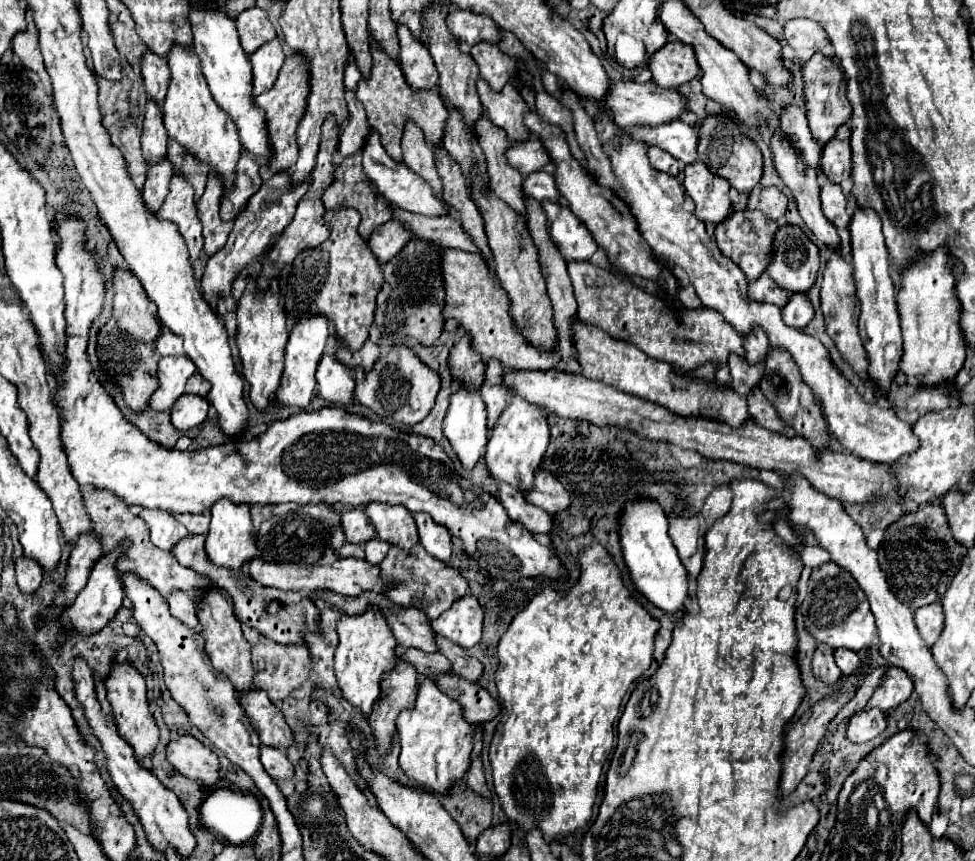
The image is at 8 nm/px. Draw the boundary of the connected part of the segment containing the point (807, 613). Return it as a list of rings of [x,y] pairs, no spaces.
[[[822,563],[820,567],[812,569],[812,573],[810,573],[808,595],[802,601],[800,611],[804,615],[806,631],[818,643],[826,643],[832,649],[838,649],[838,647],[852,649],[852,651],[846,651],[846,649],[834,651],[834,659],[836,659],[838,667],[842,669],[842,673],[850,675],[850,673],[858,671],[862,661],[856,651],[870,647],[878,633],[876,633],[876,625],[874,625],[874,615],[868,607],[868,599],[866,599],[864,591],[860,589],[860,585],[856,583],[856,579],[846,569],[838,567],[836,563]]]

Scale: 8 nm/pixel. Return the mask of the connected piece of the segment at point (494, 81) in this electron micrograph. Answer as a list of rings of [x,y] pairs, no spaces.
[[[478,43],[476,47],[472,47],[470,55],[480,69],[480,77],[486,79],[486,83],[494,91],[500,91],[508,83],[508,77],[518,69],[512,57],[504,55],[496,45],[490,43]]]

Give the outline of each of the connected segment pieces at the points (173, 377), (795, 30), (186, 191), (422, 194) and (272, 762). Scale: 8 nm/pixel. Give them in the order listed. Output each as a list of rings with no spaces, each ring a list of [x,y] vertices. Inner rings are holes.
[[[162,357],[158,363],[160,387],[150,399],[154,411],[172,411],[174,403],[184,395],[186,381],[194,375],[196,365],[188,357]]]
[[[792,19],[784,23],[784,33],[786,33],[786,41],[794,51],[802,51],[802,49],[812,49],[812,51],[820,51],[824,49],[830,39],[826,35],[826,31],[810,21],[810,19]]]
[[[174,175],[170,181],[170,193],[156,213],[158,219],[172,221],[178,227],[178,233],[186,241],[190,263],[194,263],[202,251],[202,225],[198,223],[192,195],[194,189],[190,187],[190,183],[180,175]]]
[[[370,129],[370,135],[364,143],[364,173],[370,179],[370,183],[378,189],[378,193],[394,207],[400,207],[400,209],[412,211],[412,213],[422,213],[422,215],[446,215],[446,211],[448,211],[446,205],[442,205],[442,201],[434,199],[430,185],[426,181],[422,181],[420,175],[410,171],[404,163],[396,163],[388,157],[384,147],[380,145],[378,131],[374,131],[374,129]]]
[[[262,747],[260,761],[272,779],[292,779],[294,777],[294,765],[288,761],[286,751],[282,749]]]

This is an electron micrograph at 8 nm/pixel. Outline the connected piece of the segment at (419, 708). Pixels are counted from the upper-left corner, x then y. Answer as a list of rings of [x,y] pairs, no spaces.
[[[424,679],[414,709],[402,711],[396,721],[400,735],[400,769],[424,791],[450,795],[450,789],[470,769],[472,741],[468,737],[470,723],[462,719],[460,705],[446,697],[432,679]]]

